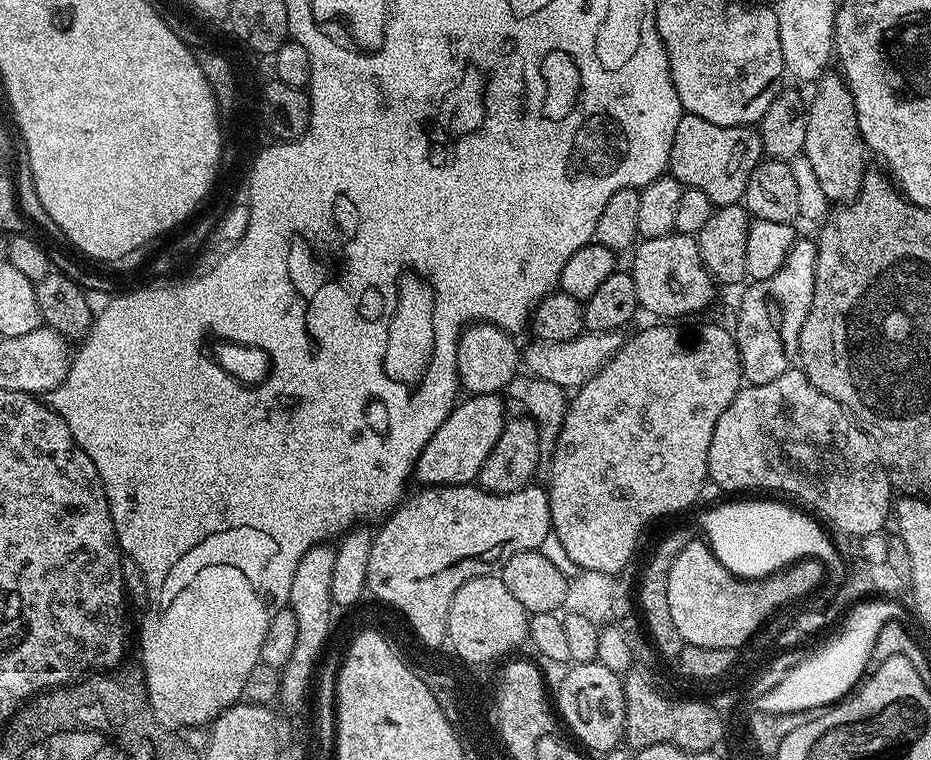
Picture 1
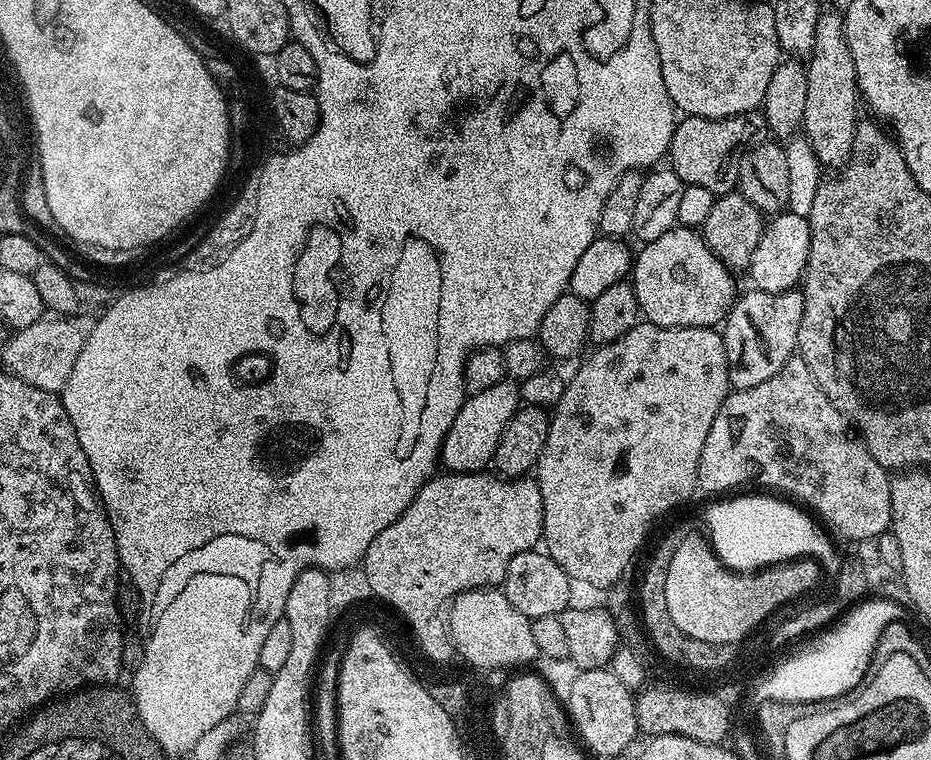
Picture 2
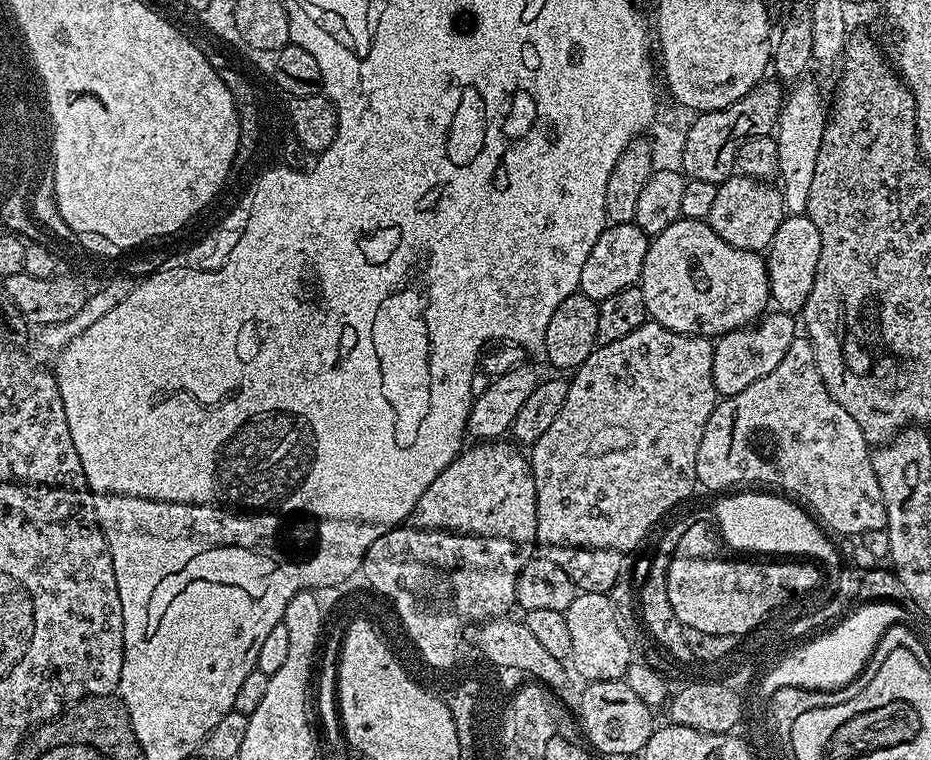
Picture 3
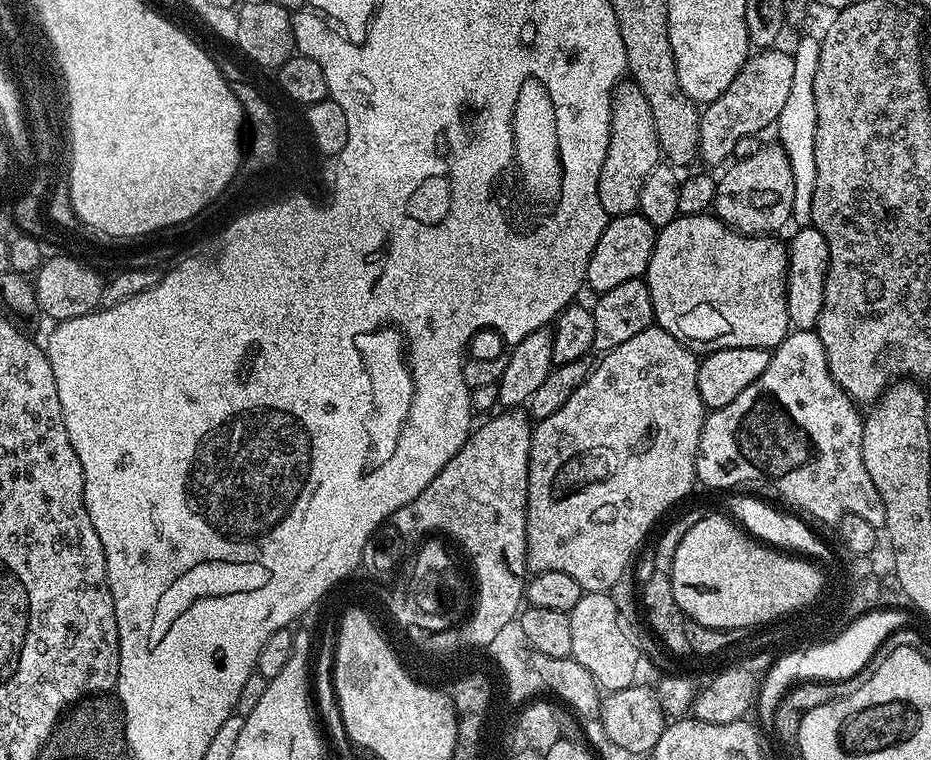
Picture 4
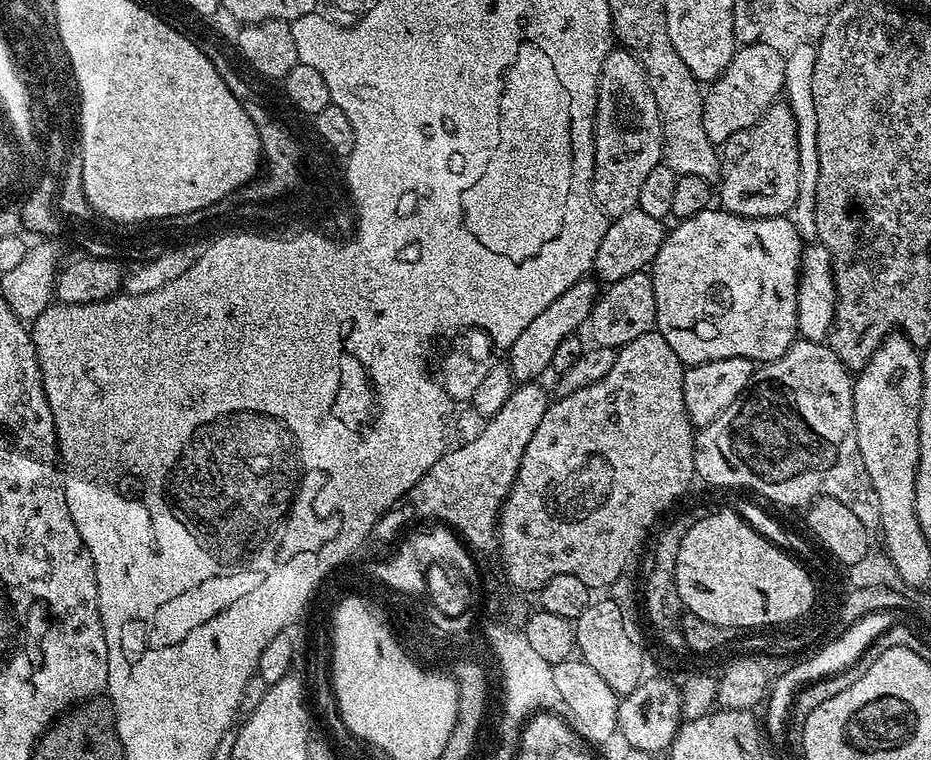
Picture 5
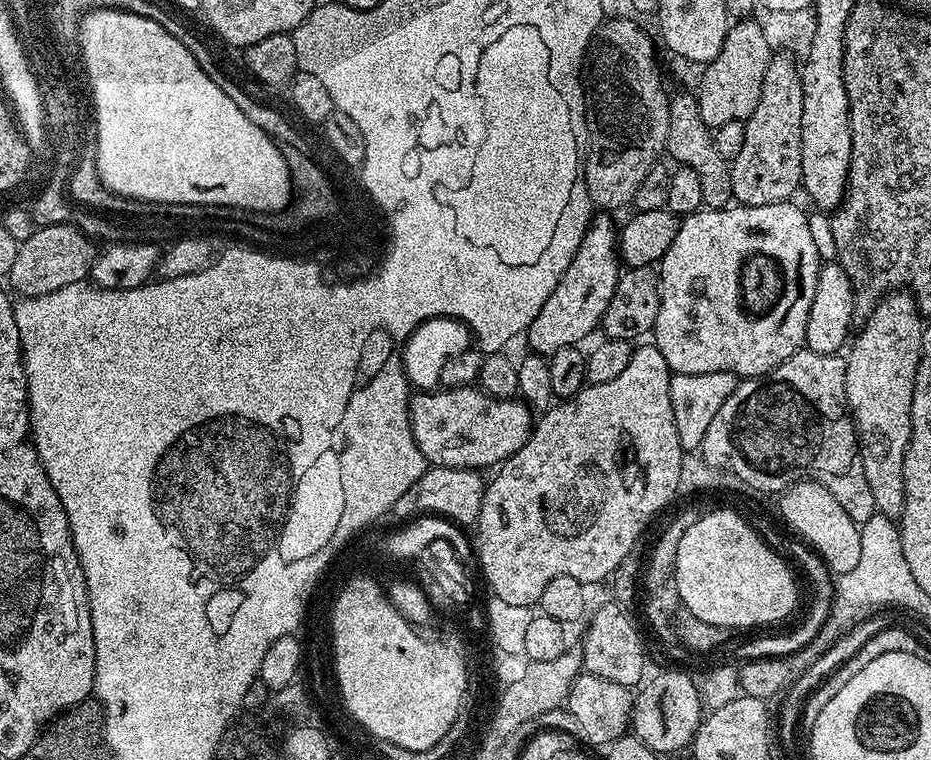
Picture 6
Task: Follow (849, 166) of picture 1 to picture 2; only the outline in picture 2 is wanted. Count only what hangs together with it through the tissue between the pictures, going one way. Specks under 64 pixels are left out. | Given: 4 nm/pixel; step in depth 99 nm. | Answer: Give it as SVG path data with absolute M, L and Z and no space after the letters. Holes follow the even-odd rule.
M821 11L818 26L814 28L814 46L806 60L806 114L802 125L803 139L814 150L821 169L843 169L852 159L852 147L856 145L856 103L861 103L860 89L856 87L854 58L850 58L850 46L844 33L844 18L839 11Z

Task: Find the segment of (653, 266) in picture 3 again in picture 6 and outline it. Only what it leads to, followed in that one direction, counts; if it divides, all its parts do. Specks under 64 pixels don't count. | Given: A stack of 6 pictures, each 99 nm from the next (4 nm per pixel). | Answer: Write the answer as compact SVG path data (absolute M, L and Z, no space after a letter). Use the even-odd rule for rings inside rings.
M796 202L771 204L770 206L729 206L726 208L708 208L680 220L678 234L674 234L674 242L670 242L670 250L658 265L660 273L660 305L654 329L654 343L662 350L662 358L666 358L673 372L682 374L714 374L715 372L732 372L737 378L765 376L770 370L777 368L786 358L805 347L806 322L810 318L810 302L814 302L814 290L818 290L818 274L821 258L814 246L814 237L810 234L808 212L800 209Z

